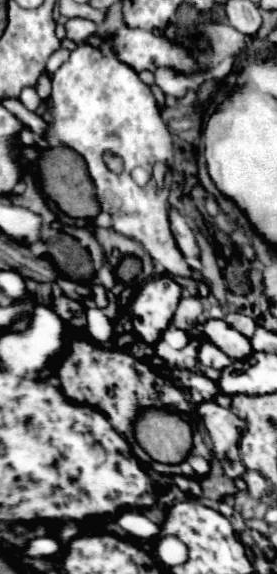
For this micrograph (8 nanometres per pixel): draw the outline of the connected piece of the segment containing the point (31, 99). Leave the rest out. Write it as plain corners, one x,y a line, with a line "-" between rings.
25,88
25,90
21,90
19,100
21,100
21,102
25,104
25,108
31,110
31,112
35,112
35,110
41,106
41,98
37,96
35,88

